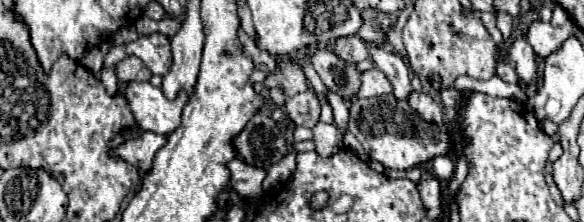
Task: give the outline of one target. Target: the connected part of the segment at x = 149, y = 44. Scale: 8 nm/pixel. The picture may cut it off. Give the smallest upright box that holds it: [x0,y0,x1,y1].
[103,34,172,76]

